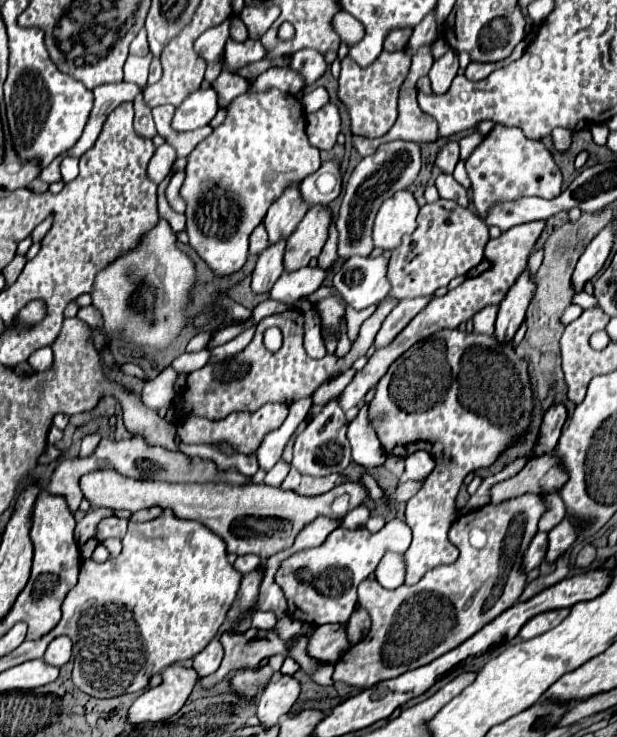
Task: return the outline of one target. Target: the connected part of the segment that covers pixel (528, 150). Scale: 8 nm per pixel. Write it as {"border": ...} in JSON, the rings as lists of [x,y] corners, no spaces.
{"border":[[[497,124],[469,156],[465,168],[471,180],[473,204],[481,218],[487,216],[487,210],[497,200],[517,200],[523,196],[553,200],[561,194],[561,172],[553,154],[539,140],[529,140],[519,128],[505,128]]]}

